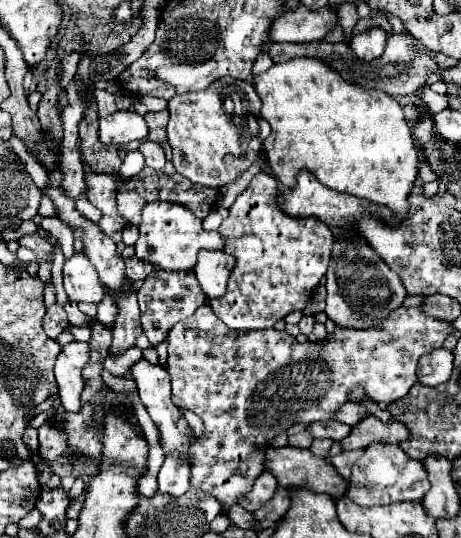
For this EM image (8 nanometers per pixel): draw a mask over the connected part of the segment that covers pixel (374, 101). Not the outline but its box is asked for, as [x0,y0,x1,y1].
[252,57,418,223]

